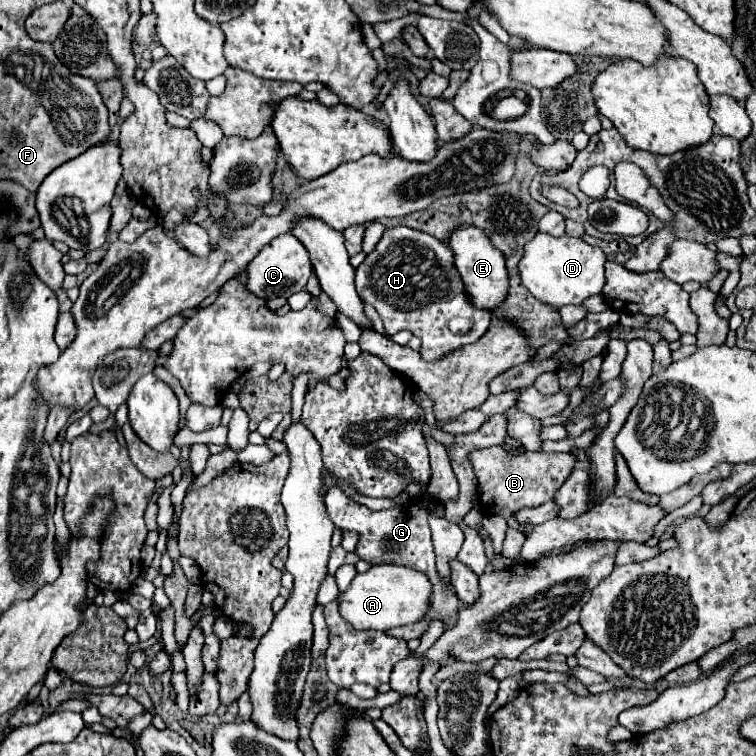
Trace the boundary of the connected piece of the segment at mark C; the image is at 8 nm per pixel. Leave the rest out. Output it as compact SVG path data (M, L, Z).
M285 234L275 238L271 244L267 244L259 256L247 266L247 282L245 288L259 296L259 298L289 298L295 292L301 292L307 284L307 278L311 274L313 266L311 266L311 258L307 256L307 248L293 236L293 234Z

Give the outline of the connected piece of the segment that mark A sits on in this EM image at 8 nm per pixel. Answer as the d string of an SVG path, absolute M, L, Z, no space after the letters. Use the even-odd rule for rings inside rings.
M379 564L371 570L357 574L351 586L339 594L339 614L345 622L349 622L355 630L387 630L395 626L413 624L423 614L427 614L431 596L431 582L419 570L395 566L395 564Z

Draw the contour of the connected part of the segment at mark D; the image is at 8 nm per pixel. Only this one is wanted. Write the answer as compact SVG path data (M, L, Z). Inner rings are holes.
M539 232L531 242L519 262L521 280L527 290L543 304L559 310L567 304L581 306L589 296L601 294L605 286L605 252L599 246L589 246L581 238L561 236L551 238Z

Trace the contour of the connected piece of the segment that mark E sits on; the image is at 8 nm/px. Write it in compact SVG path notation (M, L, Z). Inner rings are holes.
M463 226L463 230L455 230L455 234L451 234L449 248L455 254L455 266L461 274L471 304L481 310L497 310L505 302L509 292L509 276L503 254L499 254L499 250L495 250L491 242L487 242L483 230L475 230L475 226Z

